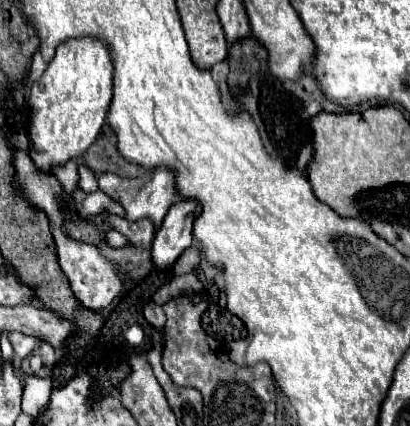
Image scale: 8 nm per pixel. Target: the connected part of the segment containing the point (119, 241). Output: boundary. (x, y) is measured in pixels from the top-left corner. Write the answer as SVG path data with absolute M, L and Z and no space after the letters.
M107 229L107 231L103 233L103 239L105 239L105 241L107 241L107 245L109 245L109 247L113 247L113 249L121 249L121 247L125 247L125 245L127 245L127 239L125 239L121 233L113 231L113 229Z

